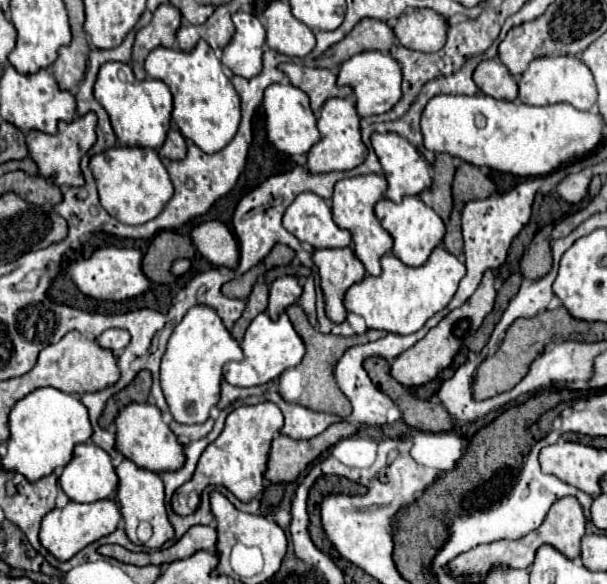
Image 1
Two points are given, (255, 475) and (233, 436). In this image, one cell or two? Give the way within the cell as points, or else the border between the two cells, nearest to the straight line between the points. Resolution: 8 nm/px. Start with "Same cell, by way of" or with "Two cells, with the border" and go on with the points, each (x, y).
Same cell, by way of (256, 474)

